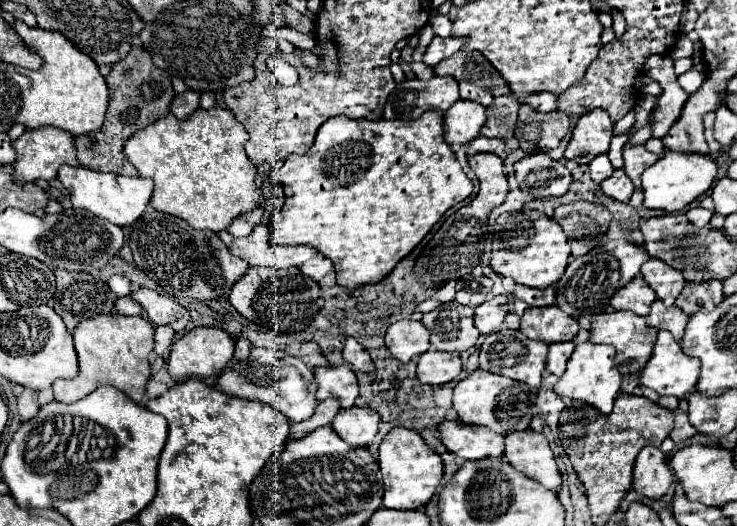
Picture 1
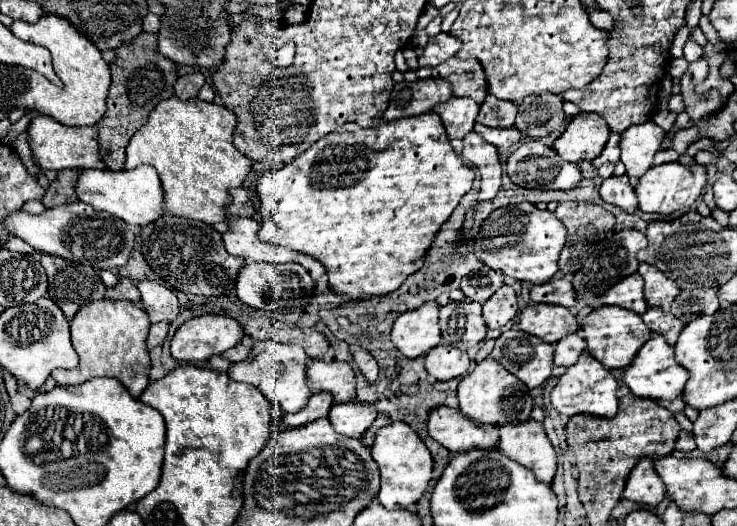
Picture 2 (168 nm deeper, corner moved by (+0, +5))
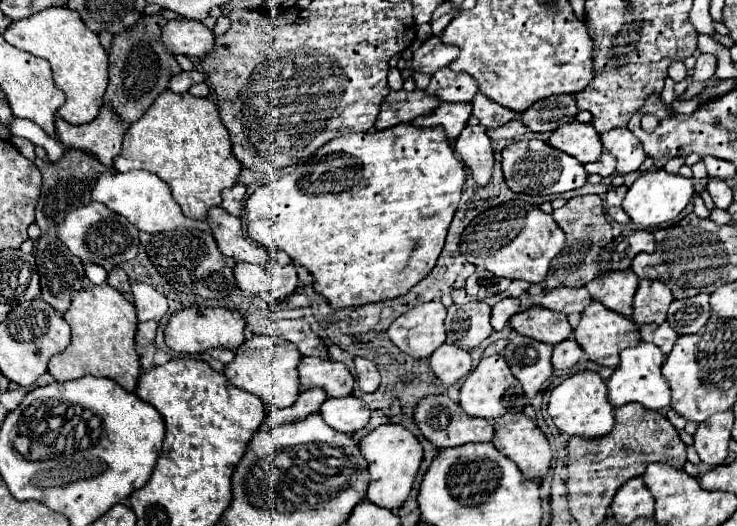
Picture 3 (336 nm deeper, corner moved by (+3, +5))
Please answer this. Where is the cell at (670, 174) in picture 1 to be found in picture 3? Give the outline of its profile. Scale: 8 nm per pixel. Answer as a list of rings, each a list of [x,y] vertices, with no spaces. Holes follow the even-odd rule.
[[[651,169],[643,173],[627,191],[623,199],[623,209],[631,217],[635,225],[641,225],[643,229],[657,229],[665,227],[669,221],[673,221],[691,201],[693,197],[693,181],[681,175],[671,175],[665,169]]]

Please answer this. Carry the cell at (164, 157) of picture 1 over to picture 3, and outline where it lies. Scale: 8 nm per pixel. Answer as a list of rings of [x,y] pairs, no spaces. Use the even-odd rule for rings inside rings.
[[[169,89],[163,91],[155,99],[155,103],[139,121],[131,123],[131,127],[123,135],[123,151],[115,157],[113,167],[119,173],[127,173],[133,169],[145,169],[149,173],[155,173],[159,179],[163,179],[171,187],[173,199],[179,203],[183,215],[189,219],[203,219],[209,207],[221,205],[221,191],[225,187],[233,187],[241,173],[239,161],[231,153],[229,131],[221,123],[215,103],[211,99],[193,97],[189,93],[177,95]]]

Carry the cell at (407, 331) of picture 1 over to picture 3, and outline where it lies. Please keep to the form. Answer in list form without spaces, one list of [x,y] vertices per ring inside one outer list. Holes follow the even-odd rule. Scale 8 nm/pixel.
[[[441,301],[417,305],[397,317],[387,329],[387,335],[401,351],[413,359],[429,357],[439,345],[445,343],[445,315],[447,309]]]

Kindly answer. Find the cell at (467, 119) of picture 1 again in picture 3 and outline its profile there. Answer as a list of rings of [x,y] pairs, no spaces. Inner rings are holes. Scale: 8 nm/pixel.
[[[439,103],[429,115],[417,117],[411,125],[415,127],[443,127],[447,137],[455,141],[455,137],[465,129],[467,119],[471,115],[471,103]]]

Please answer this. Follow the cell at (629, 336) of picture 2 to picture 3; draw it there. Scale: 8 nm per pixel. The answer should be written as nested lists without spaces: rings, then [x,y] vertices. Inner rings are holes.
[[[593,301],[591,305],[587,305],[587,309],[583,309],[579,327],[573,331],[573,339],[585,351],[585,355],[587,355],[589,361],[613,369],[613,367],[619,365],[619,351],[625,349],[625,347],[637,345],[641,341],[641,335],[637,331],[637,325],[631,319],[627,319],[627,317],[623,317],[623,315],[607,309],[605,305]]]

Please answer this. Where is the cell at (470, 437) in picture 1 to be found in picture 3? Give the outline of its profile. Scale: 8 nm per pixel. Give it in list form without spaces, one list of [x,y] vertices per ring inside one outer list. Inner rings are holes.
[[[427,395],[427,397],[423,397],[415,407],[413,419],[415,419],[417,427],[421,429],[423,437],[427,441],[431,441],[437,449],[457,447],[457,445],[465,445],[465,443],[485,443],[485,441],[493,439],[493,425],[487,419],[469,417],[461,409],[461,405],[453,399],[449,399],[447,395]]]

